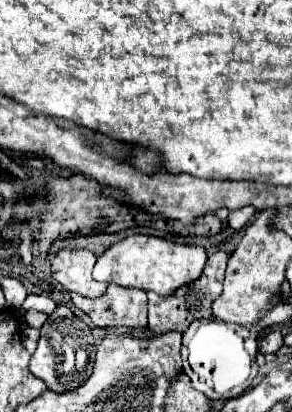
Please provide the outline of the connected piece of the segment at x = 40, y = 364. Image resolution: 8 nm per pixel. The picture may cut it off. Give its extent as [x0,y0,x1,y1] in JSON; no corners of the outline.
[29,305,97,393]

